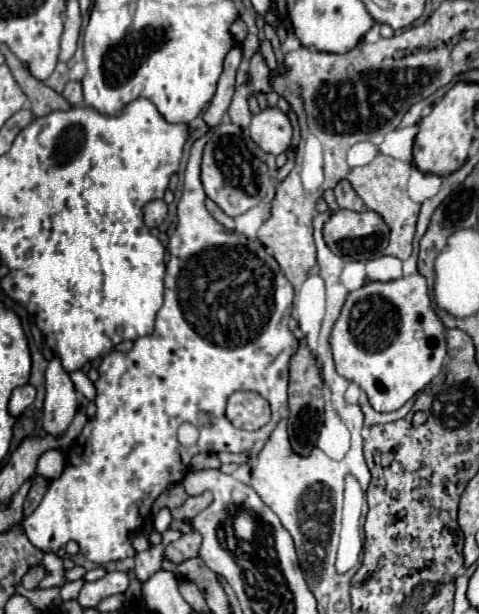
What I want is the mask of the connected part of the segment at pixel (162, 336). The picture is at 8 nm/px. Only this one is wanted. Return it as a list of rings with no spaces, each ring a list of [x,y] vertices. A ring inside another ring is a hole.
[[[237,18],[231,24],[229,32],[235,40],[235,46],[225,56],[223,74],[217,82],[217,92],[209,102],[209,108],[203,112],[203,120],[209,126],[209,132],[197,138],[189,152],[191,156],[185,170],[185,190],[177,206],[177,230],[169,240],[171,258],[165,272],[165,302],[157,312],[155,332],[151,336],[137,338],[129,352],[111,352],[101,360],[99,380],[95,382],[97,414],[77,436],[75,450],[69,450],[63,476],[49,484],[49,490],[43,496],[39,508],[23,522],[27,538],[43,552],[57,552],[69,540],[75,540],[81,548],[81,554],[95,564],[107,564],[111,560],[133,556],[135,550],[131,548],[129,534],[143,526],[155,498],[163,490],[183,480],[195,454],[239,454],[255,448],[259,442],[267,442],[269,434],[281,418],[279,408],[287,404],[289,364],[299,346],[297,338],[288,328],[293,286],[289,286],[277,262],[273,262],[273,256],[269,256],[261,244],[251,242],[241,234],[237,236],[237,232],[229,232],[213,220],[213,216],[205,208],[205,190],[199,178],[203,146],[215,126],[221,124],[221,118],[231,104],[235,72],[243,60],[243,42],[247,36],[245,22]],[[235,390],[255,390],[263,394],[263,398],[271,404],[273,416],[269,424],[265,424],[257,432],[243,432],[239,428],[233,428],[233,424],[225,418],[225,402]],[[183,422],[189,422],[199,430],[197,444],[189,448],[183,448],[177,440],[177,428]]]

